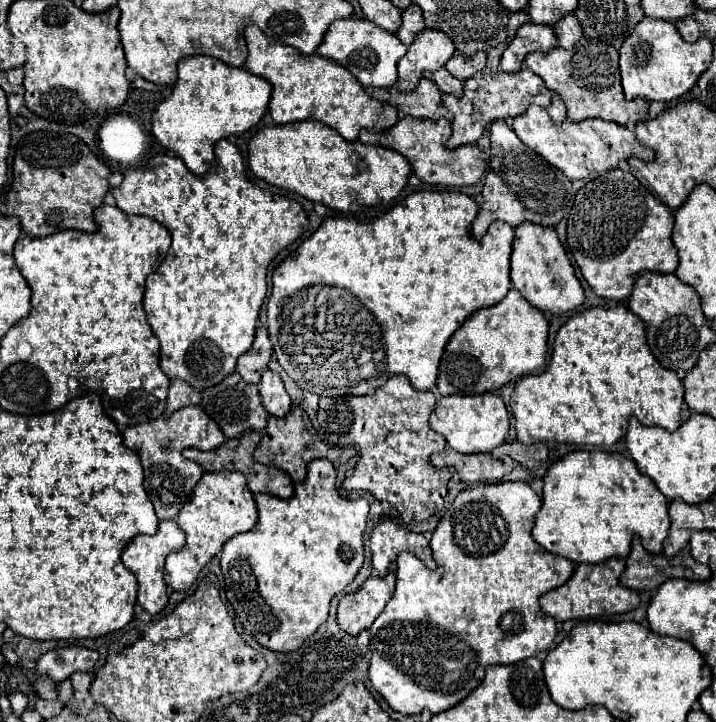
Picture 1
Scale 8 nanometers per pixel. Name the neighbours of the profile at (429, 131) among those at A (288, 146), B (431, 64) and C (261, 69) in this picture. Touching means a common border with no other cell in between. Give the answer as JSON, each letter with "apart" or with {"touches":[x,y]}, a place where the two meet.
{"A":{"touches":[395,151]},"B":"apart","C":{"touches":[375,131]}}

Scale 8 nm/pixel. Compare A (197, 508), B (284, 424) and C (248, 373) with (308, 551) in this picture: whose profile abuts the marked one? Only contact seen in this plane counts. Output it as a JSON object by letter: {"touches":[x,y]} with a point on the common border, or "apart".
{"A":{"touches":[246,531]},"B":{"touches":[312,461]},"C":"apart"}

